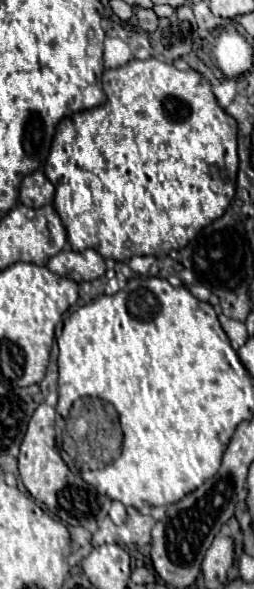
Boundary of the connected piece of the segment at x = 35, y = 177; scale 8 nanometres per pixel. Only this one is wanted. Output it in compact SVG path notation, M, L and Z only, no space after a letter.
M35 171L35 173L29 173L23 177L19 201L23 205L29 205L31 209L39 209L41 205L47 205L53 201L53 193L55 193L55 189L53 189L51 181L41 171Z

